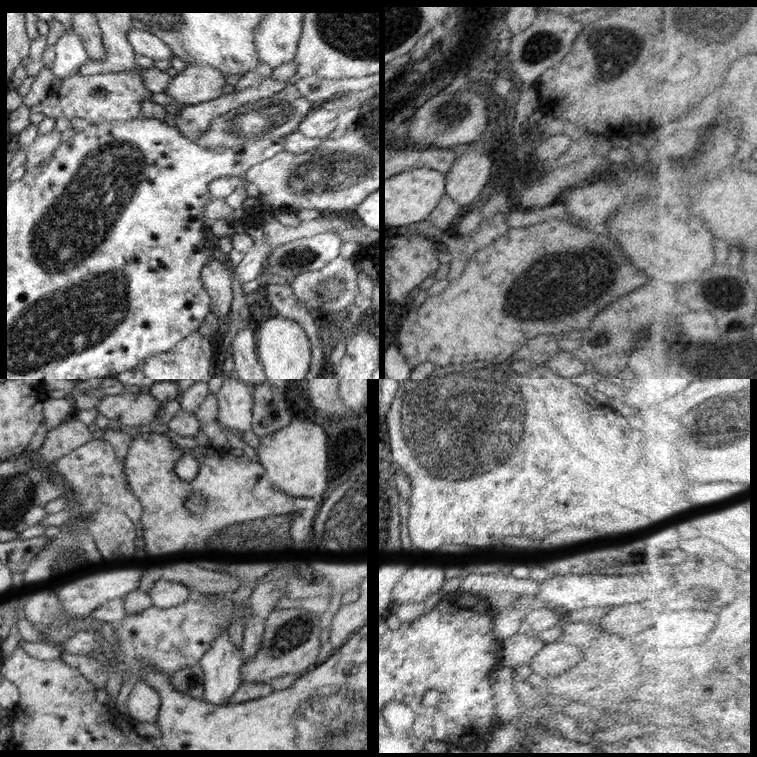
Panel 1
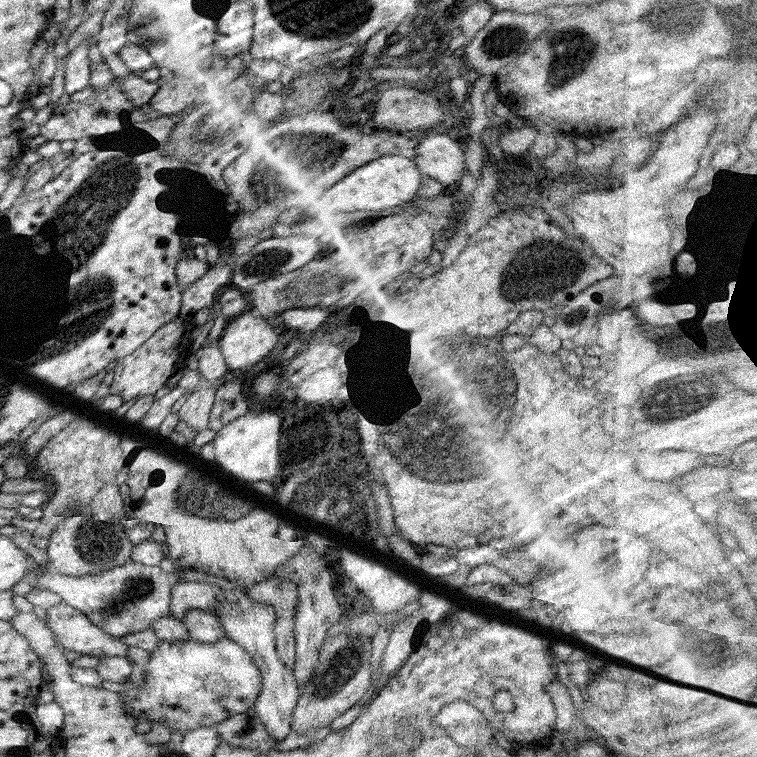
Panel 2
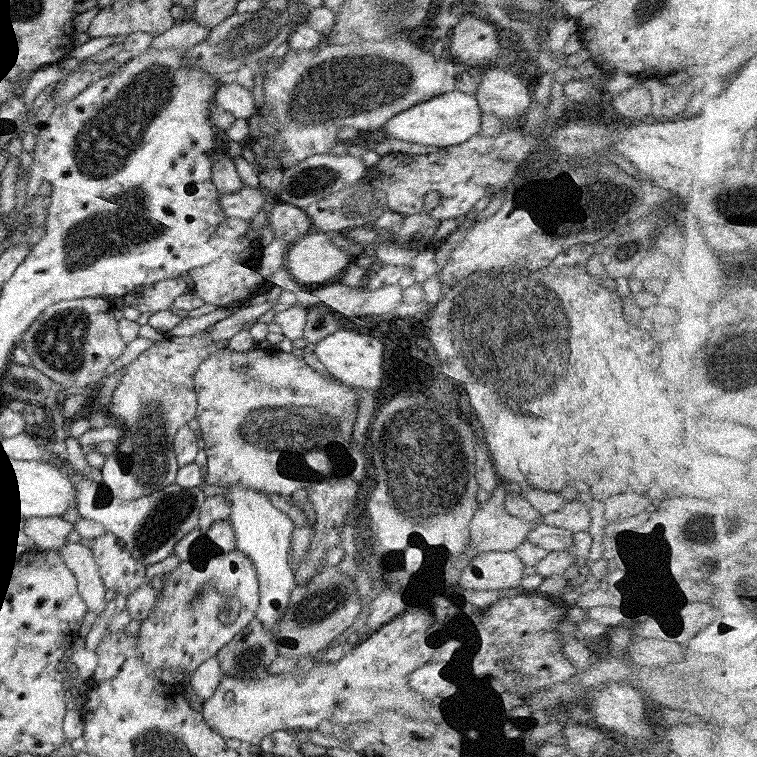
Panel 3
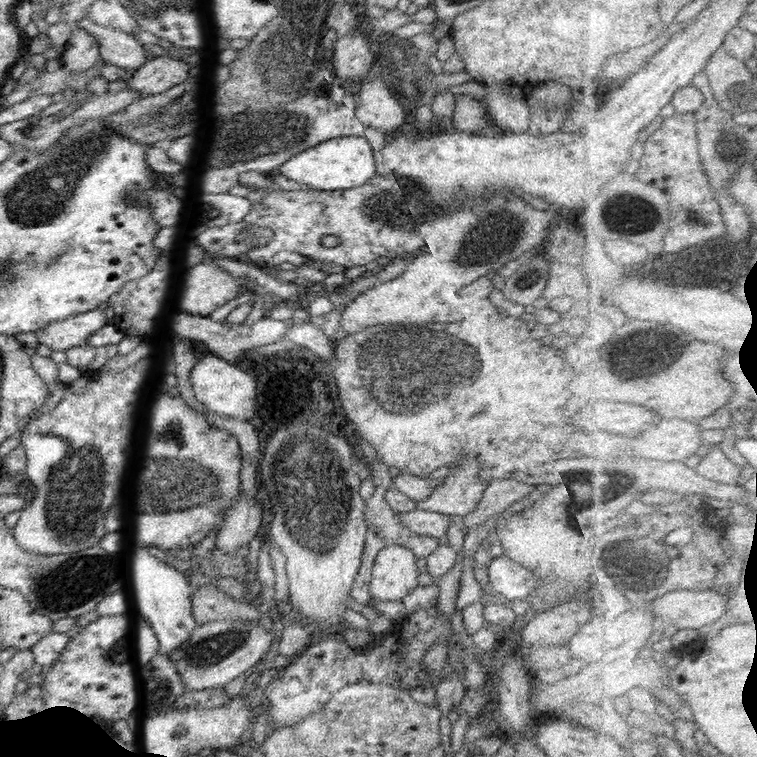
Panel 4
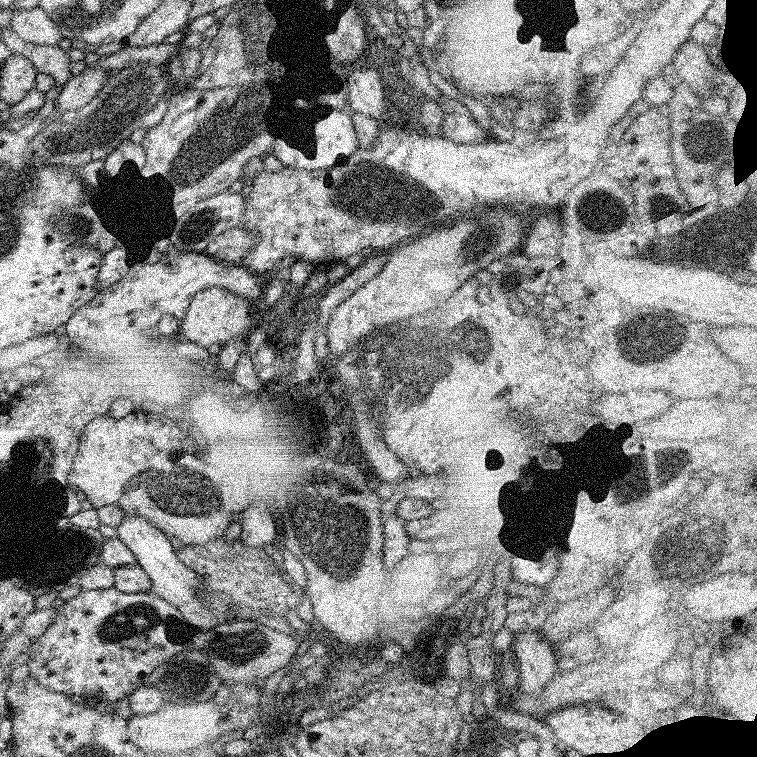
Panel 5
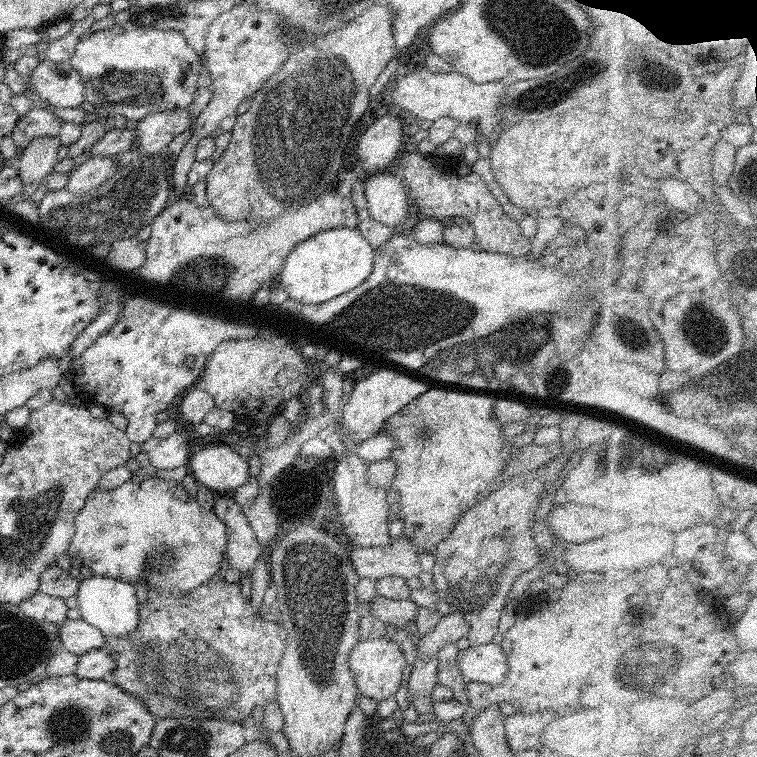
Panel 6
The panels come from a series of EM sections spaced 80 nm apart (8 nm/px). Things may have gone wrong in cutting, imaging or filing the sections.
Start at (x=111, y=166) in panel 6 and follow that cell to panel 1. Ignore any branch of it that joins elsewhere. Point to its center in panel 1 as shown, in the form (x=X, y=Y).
(x=199, y=83)

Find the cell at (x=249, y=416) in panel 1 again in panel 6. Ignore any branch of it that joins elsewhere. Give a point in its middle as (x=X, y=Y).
(x=173, y=453)

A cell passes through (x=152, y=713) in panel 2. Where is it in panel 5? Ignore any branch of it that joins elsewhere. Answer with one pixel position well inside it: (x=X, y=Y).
(x=102, y=644)

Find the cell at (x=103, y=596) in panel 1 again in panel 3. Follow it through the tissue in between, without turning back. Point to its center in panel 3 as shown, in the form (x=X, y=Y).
(x=155, y=527)

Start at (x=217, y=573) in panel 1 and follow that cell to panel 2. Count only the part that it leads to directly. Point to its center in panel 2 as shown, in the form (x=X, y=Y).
(x=203, y=597)

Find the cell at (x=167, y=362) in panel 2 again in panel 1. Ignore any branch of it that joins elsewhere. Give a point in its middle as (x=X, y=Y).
(x=188, y=374)

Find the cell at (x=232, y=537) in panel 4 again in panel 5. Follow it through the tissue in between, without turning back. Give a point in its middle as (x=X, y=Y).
(x=258, y=522)

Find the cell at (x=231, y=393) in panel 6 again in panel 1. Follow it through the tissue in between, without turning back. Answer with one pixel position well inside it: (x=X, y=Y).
(x=285, y=352)

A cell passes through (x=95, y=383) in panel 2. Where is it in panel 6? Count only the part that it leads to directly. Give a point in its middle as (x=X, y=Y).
(x=10, y=392)

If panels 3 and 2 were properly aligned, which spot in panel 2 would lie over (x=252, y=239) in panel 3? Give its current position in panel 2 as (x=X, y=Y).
(x=195, y=325)

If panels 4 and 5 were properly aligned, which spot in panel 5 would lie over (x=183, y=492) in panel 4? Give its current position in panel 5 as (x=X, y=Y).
(x=203, y=502)

